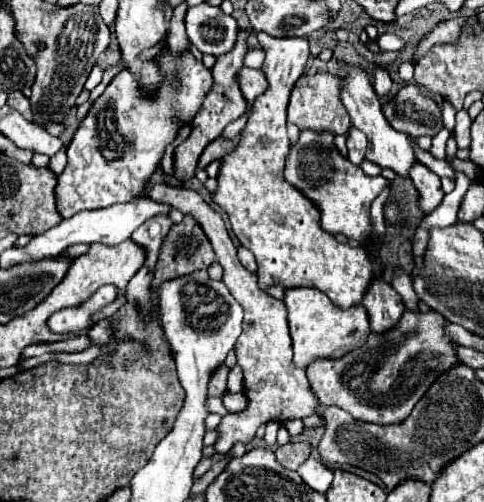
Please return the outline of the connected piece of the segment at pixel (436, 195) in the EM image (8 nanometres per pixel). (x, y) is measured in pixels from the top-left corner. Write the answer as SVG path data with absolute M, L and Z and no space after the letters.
M419 162L411 168L409 176L419 194L419 208L423 212L423 216L427 216L431 210L435 210L441 204L441 200L445 196L443 188L441 188L441 180L437 174L433 174L429 168L425 168Z

